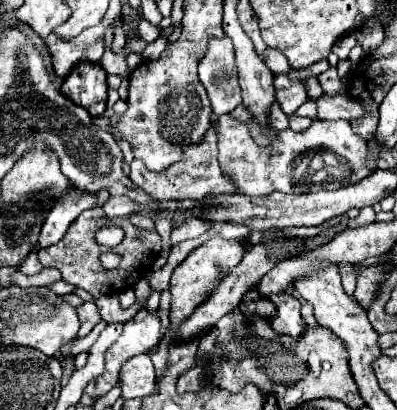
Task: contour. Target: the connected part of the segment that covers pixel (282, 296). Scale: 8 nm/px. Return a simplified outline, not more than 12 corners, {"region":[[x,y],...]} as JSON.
{"region":[[292,294],[270,296],[278,316],[270,326],[294,340],[304,334],[300,302]]}

